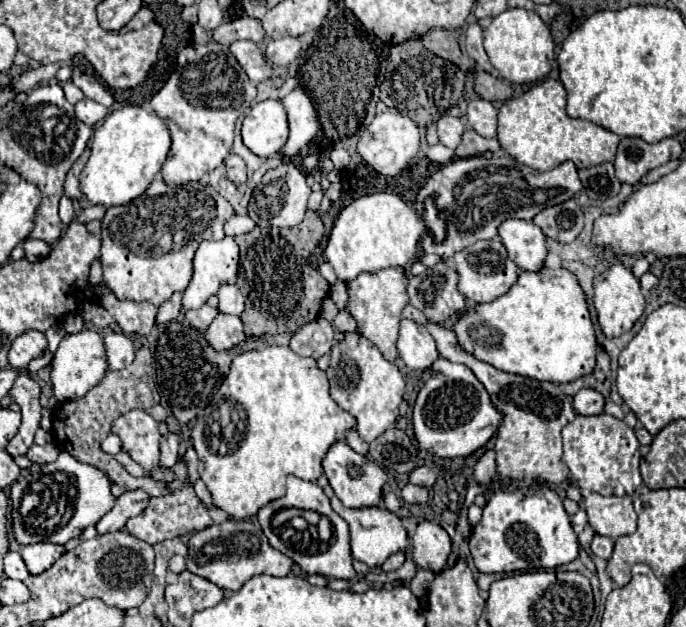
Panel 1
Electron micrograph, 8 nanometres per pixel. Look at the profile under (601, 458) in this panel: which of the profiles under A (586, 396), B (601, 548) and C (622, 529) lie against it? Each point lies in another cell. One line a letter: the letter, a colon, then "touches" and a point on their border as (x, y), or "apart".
A: touches (589, 415)
B: apart
C: touches (607, 495)

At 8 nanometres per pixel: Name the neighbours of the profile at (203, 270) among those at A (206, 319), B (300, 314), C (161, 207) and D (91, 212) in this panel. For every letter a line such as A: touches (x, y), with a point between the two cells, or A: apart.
A: touches (196, 308)
B: touches (238, 259)
C: touches (194, 255)
D: apart

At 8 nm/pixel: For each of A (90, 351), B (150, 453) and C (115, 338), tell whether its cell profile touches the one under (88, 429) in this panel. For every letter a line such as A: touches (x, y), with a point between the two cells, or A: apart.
A: touches (87, 392)
B: touches (126, 413)
C: touches (128, 365)

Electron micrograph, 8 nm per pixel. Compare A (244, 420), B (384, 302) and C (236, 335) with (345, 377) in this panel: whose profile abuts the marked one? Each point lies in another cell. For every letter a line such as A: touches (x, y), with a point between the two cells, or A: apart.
A: touches (337, 403)
B: touches (377, 347)
C: apart

